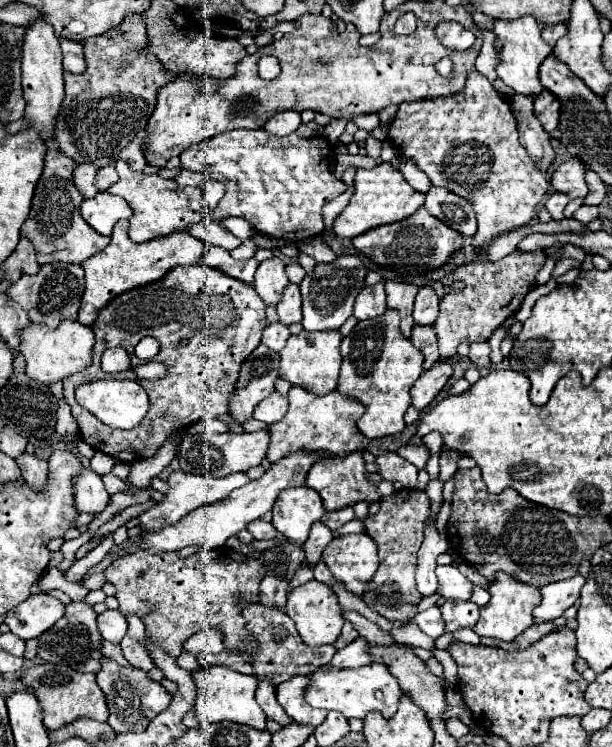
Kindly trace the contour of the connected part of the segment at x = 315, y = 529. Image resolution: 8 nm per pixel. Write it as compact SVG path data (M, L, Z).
M317 521L313 527L311 527L311 533L309 533L309 539L307 543L303 545L305 553L307 553L307 563L309 565L315 565L319 559L321 559L321 553L323 549L333 541L333 531L327 529L327 525L321 525L321 521Z

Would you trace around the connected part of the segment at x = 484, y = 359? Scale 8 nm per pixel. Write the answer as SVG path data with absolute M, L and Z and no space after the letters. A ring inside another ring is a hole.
M473 343L471 349L469 349L469 359L471 359L475 365L487 369L487 367L491 365L491 361L489 361L489 351L491 351L489 343Z

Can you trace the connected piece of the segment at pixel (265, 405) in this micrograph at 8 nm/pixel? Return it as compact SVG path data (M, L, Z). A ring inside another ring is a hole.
M273 393L271 397L263 399L263 401L261 401L261 403L255 407L253 417L255 417L257 421L263 421L263 423L271 425L271 423L281 421L281 417L285 417L287 409L289 409L287 397L279 395L279 393Z

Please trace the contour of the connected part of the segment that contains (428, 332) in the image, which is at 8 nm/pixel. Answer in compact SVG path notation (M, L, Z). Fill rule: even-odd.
M415 325L411 331L411 341L417 349L423 351L423 357L425 357L423 369L429 369L433 367L435 361L439 361L439 349L437 349L433 325Z

